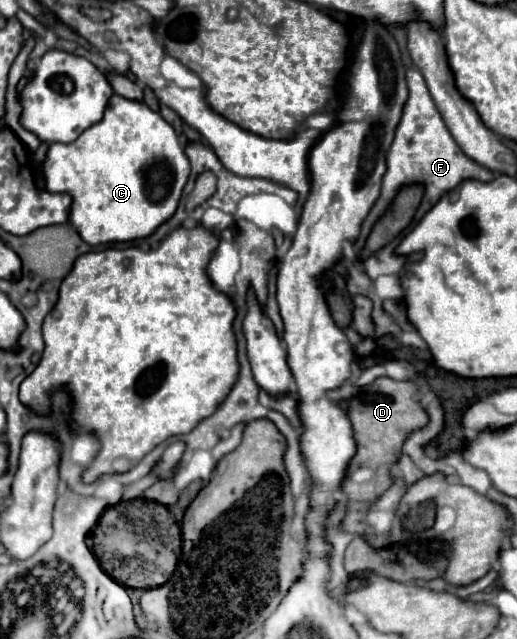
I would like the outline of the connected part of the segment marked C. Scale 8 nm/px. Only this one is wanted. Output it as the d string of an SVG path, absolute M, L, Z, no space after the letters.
M114 93L102 121L88 127L72 143L52 143L48 147L42 163L42 175L44 189L48 193L68 193L72 197L68 221L80 237L88 245L102 245L148 237L158 225L172 217L190 175L190 161L178 143L176 131L162 119L160 113L152 111L142 101L132 101Z

